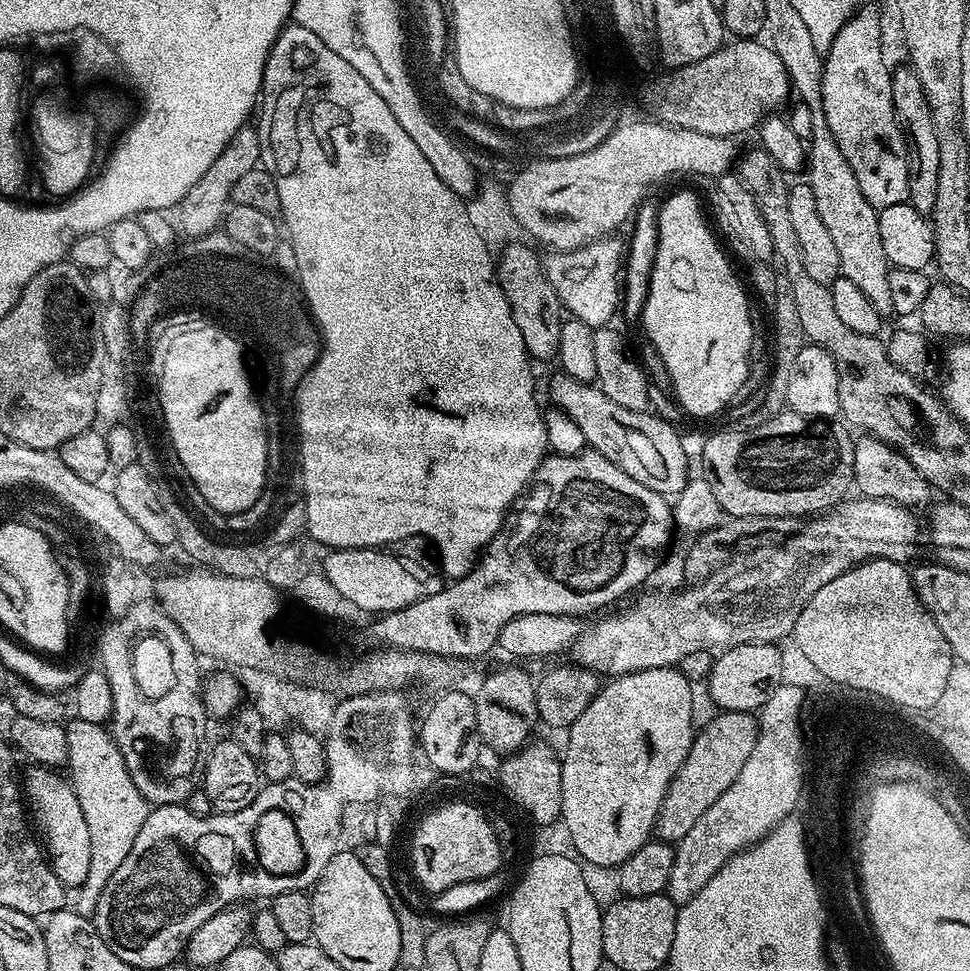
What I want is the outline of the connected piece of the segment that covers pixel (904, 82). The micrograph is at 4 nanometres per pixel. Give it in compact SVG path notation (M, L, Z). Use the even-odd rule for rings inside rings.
M911 66L893 69L892 101L894 118L900 123L906 146L906 166L908 167L908 199L920 212L931 213L938 198L938 134L934 134L934 118L930 115L930 102L926 102L922 81Z

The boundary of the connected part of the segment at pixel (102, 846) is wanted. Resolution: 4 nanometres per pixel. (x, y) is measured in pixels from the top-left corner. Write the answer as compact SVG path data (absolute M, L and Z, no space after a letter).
M72 718L67 721L64 733L68 751L66 776L78 798L78 806L82 806L82 818L86 818L86 831L90 834L90 870L86 882L75 889L74 911L91 917L102 890L106 890L106 882L122 866L126 854L130 854L130 846L134 846L134 838L138 838L138 830L146 822L150 805L138 786L134 786L116 739L105 725Z

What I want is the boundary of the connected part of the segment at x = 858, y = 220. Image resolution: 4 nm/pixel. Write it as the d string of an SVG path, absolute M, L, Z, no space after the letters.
M825 116L811 118L811 134L806 148L806 166L810 170L808 183L814 193L818 214L837 247L841 275L850 279L865 294L882 316L892 312L888 273L890 265L879 237L879 211L862 193L850 164L830 131Z

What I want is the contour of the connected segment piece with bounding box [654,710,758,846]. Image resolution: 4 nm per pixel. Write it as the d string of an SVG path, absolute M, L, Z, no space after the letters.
M751 712L715 713L717 716L697 731L692 737L692 745L682 762L682 766L674 774L662 804L658 810L654 836L657 840L673 846L680 843L694 827L694 822L722 798L722 794L742 774L742 766L746 766L746 758L750 758L750 750L754 750L754 742L758 735L758 720Z

